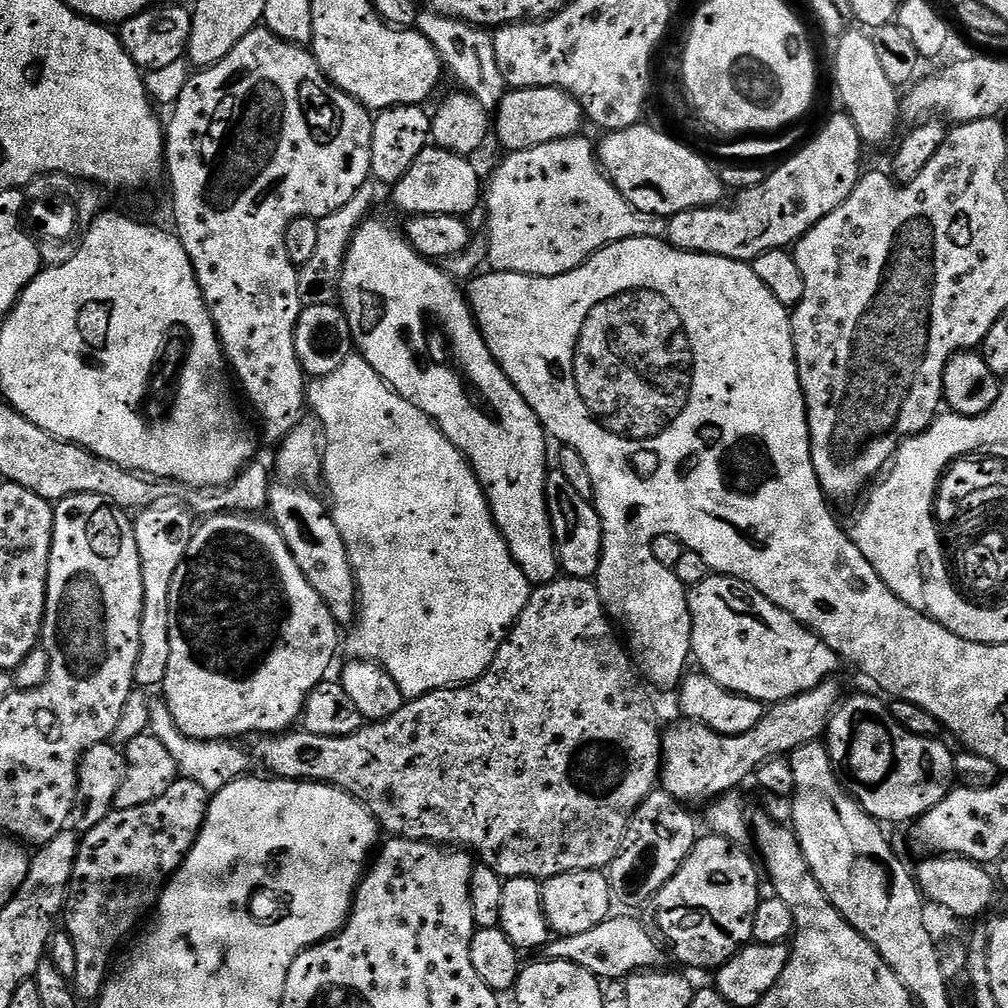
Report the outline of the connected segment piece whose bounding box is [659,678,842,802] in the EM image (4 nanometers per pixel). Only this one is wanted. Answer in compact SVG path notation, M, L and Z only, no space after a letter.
M833 678L830 680L823 680L821 684L814 690L806 690L802 694L798 694L794 698L789 700L782 700L779 704L773 704L765 711L764 716L758 722L756 728L750 729L748 732L743 732L737 736L723 736L722 733L714 731L712 728L708 728L704 724L699 724L697 720L689 720L687 718L681 719L681 724L676 724L672 729L665 731L662 736L662 763L660 766L660 778L659 783L662 785L663 791L669 792L674 799L681 802L689 802L688 800L705 800L705 802L711 801L713 798L719 798L733 790L739 789L740 783L744 779L751 777L753 774L759 772L760 767L767 762L767 760L774 760L777 758L787 757L794 750L798 750L798 746L806 746L807 744L815 744L825 735L828 721L832 719L838 705L841 703L842 695L840 696L840 684L839 679Z

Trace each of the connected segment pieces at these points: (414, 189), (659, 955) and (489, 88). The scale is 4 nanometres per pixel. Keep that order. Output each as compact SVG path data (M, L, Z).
M429 146L418 154L414 166L394 185L394 201L404 214L426 212L469 215L482 200L482 176L476 173L473 161L467 156L459 156L444 148Z
M613 914L598 926L594 926L594 930L585 930L583 934L556 936L549 939L542 949L542 956L545 960L577 964L605 981L608 979L620 982L631 976L633 972L656 970L663 965L660 963L664 960L665 949L662 947L661 941L651 931L649 932L638 921L631 920L628 916Z
M424 10L417 15L414 25L416 31L423 34L438 50L441 61L459 87L474 97L489 110L499 109L506 85L502 78L502 70L498 70L498 62L494 58L493 33L487 28L468 24L464 20L456 20L452 16L443 16L441 12Z

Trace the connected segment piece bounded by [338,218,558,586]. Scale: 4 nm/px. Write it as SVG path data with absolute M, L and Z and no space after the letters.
M368 218L353 234L348 253L345 254L344 271L340 278L338 296L341 301L344 299L344 301L342 301L342 307L346 318L350 322L352 342L355 351L363 356L366 362L370 362L370 366L374 366L376 373L379 374L397 394L402 398L406 398L414 406L418 406L418 410L425 412L431 420L435 420L436 425L440 427L442 434L446 434L446 438L450 443L452 443L463 456L468 457L468 463L471 464L472 468L475 470L478 482L486 494L494 522L498 526L498 530L502 534L502 538L506 542L506 546L510 550L514 562L518 562L522 574L526 574L529 584L539 586L548 584L551 580L557 579L558 565L556 563L556 543L554 542L554 534L552 533L550 514L546 506L546 482L548 481L548 473L550 471L550 465L548 465L548 444L550 445L550 440L544 428L540 425L539 418L534 414L534 410L530 410L526 398L522 398L522 394L516 389L514 382L510 382L510 378L502 370L502 366L496 361L494 354L490 354L490 350L484 341L484 335L480 333L480 327L476 325L476 317L472 315L472 306L468 303L461 285L457 283L455 279L448 276L439 263L428 260L425 256L421 256L420 253L408 243L405 233L401 231L401 229L399 232L394 225L387 224L384 220Z

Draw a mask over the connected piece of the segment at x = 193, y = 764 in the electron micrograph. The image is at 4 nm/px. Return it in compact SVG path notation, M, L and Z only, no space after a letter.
M162 698L153 699L151 706L151 722L149 731L160 739L160 741L174 754L177 760L177 769L185 779L198 782L209 795L216 795L221 792L230 782L241 779L251 768L252 760L249 753L244 749L232 745L228 740L196 740L189 736L184 736L174 722L173 715L170 714L168 704Z

